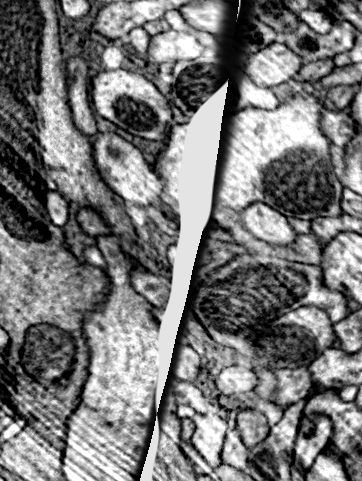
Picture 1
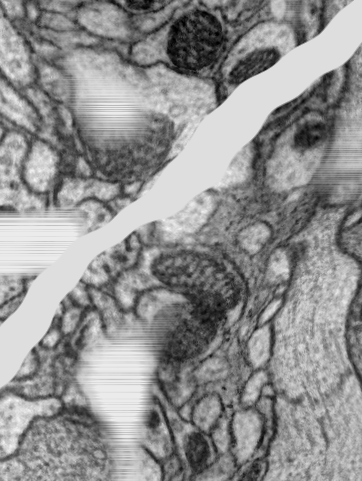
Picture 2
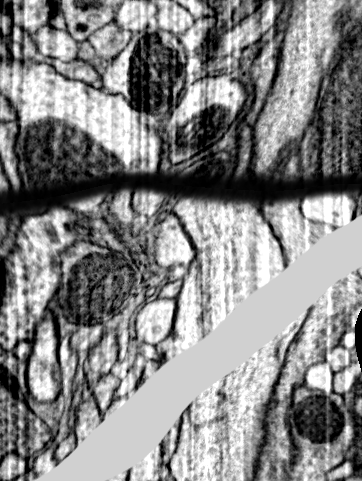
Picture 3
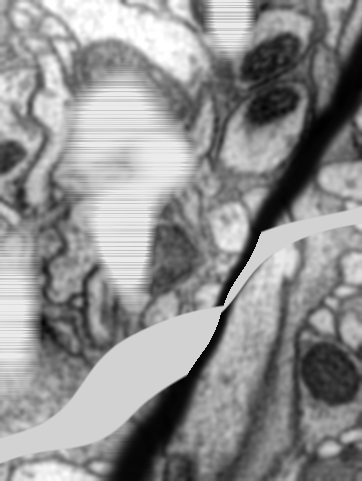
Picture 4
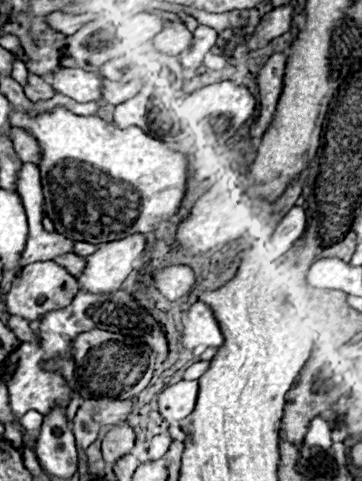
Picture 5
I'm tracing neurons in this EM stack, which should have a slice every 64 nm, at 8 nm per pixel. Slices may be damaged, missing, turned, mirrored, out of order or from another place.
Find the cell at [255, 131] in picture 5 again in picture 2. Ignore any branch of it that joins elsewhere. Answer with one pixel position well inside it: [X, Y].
[310, 18]

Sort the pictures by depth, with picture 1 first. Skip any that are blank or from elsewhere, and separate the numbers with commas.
1, 2, 5, 3, 4

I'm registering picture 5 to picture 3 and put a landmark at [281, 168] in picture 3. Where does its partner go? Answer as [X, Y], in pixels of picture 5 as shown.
[287, 176]

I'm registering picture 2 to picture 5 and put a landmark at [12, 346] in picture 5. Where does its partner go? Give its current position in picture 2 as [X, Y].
[83, 312]

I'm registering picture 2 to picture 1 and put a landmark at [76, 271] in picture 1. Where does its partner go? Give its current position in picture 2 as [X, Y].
[361, 236]

